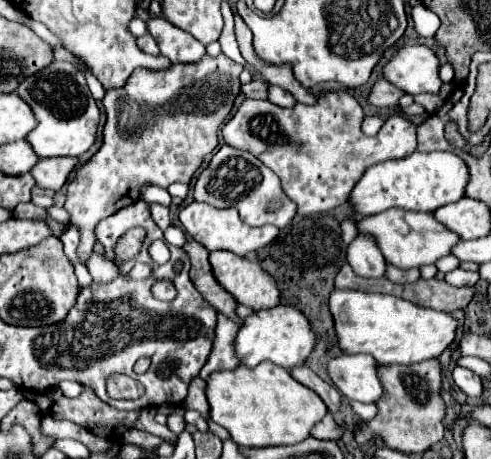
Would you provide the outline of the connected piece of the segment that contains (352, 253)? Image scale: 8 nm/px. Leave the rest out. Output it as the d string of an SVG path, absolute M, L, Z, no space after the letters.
M357 233L355 239L347 247L347 263L361 277L383 277L385 275L385 259L377 241L369 233Z

